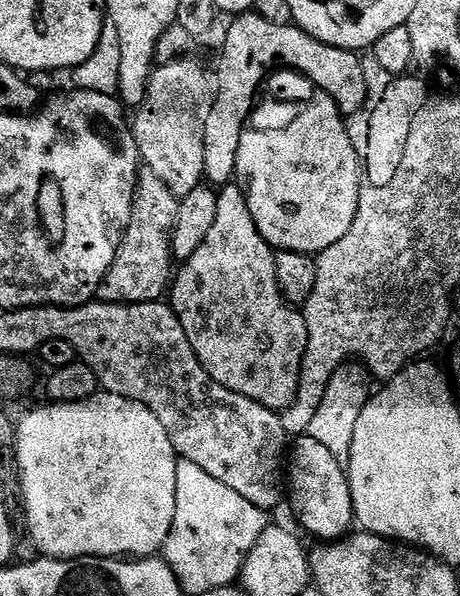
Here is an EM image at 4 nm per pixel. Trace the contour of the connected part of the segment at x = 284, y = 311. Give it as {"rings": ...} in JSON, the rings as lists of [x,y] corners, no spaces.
{"rings":[[[229,184],[217,193],[217,215],[214,224],[210,227],[210,232],[206,233],[206,238],[201,247],[194,252],[194,256],[190,256],[187,262],[175,271],[174,281],[170,286],[170,298],[172,294],[170,305],[186,332],[186,340],[190,340],[190,348],[194,348],[202,368],[206,368],[206,372],[211,378],[218,384],[222,384],[222,388],[230,388],[230,392],[238,392],[238,396],[246,396],[250,400],[262,404],[268,410],[282,412],[296,399],[296,392],[300,383],[300,369],[302,368],[302,360],[308,343],[308,329],[303,313],[295,306],[289,306],[280,295],[278,280],[274,276],[275,259],[276,254],[272,247],[269,246],[266,240],[262,240],[262,236],[254,224],[254,216],[250,216],[250,208],[246,204],[246,196],[243,190],[240,189],[239,185]]]}

